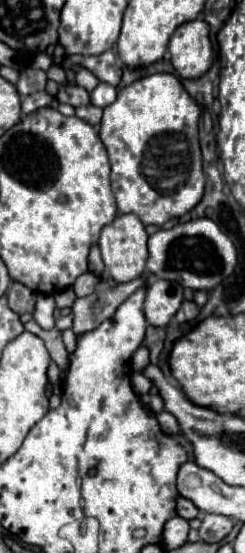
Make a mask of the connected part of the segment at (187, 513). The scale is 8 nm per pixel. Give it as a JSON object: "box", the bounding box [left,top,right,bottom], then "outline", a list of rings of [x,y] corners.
{"box":[177,497,199,521],"outline":[[[179,497],[179,501],[177,501],[177,515],[181,515],[187,521],[191,521],[191,519],[199,517],[199,509],[193,505],[193,501],[187,501],[185,497]]]}

